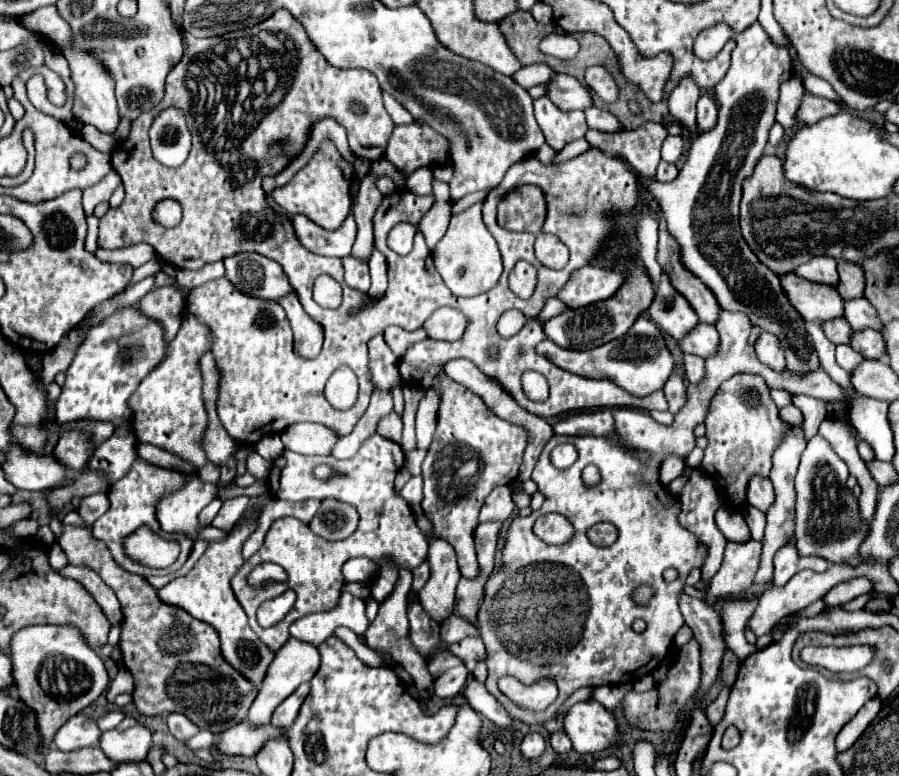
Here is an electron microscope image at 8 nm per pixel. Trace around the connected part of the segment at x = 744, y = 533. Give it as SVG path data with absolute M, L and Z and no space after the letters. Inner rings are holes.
M720 506L716 512L716 526L722 530L722 534L732 542L748 542L750 530L742 518L742 514L730 506Z

